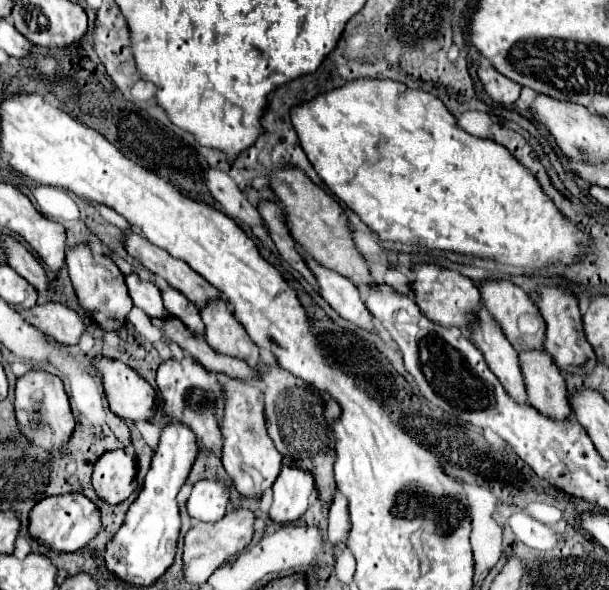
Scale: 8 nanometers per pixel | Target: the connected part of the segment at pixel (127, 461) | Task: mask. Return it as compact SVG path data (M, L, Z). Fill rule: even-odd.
M124 450L106 452L98 458L92 472L96 494L108 504L124 502L136 490L136 460Z

